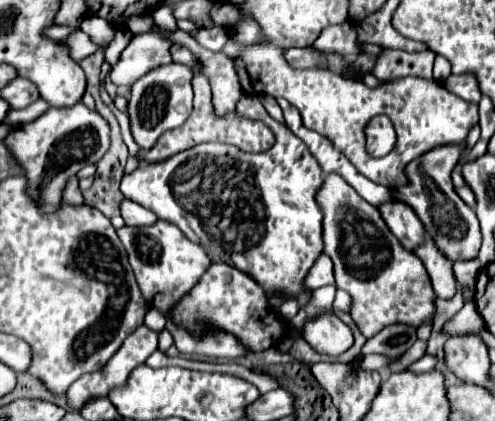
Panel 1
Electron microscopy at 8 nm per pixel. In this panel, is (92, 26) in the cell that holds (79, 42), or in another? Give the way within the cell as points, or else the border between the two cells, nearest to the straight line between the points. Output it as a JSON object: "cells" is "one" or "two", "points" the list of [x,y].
{"cells":"two","points":[[79,28],[84,33],[86,33],[86,35],[88,35],[88,37],[90,37],[90,39],[92,40],[92,43],[95,43],[100,49]]}

